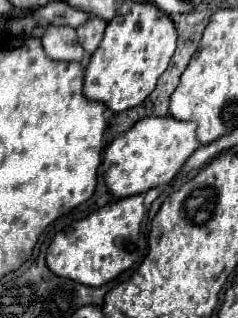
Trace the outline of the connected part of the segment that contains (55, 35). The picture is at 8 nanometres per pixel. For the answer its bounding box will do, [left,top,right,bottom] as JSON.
[43,26,83,62]

